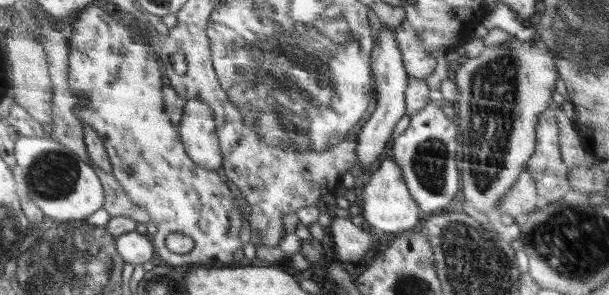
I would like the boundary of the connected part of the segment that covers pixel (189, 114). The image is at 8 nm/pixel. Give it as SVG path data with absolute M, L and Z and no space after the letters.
M188 99L178 124L185 150L194 163L209 170L221 166L220 139L213 111L201 100Z

